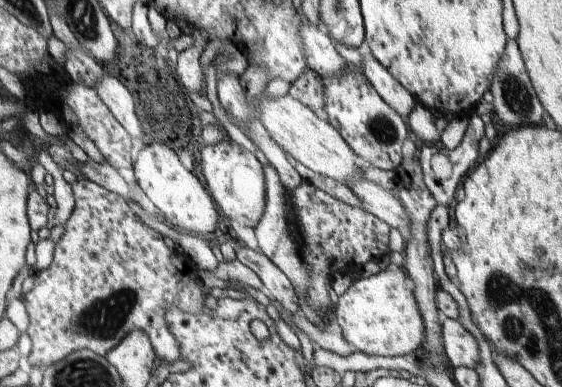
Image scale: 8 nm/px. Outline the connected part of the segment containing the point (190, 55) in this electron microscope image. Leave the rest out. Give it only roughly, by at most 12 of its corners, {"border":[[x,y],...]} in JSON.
{"border":[[195,28],[193,45],[178,55],[175,71],[189,91],[205,91],[199,57],[209,39]]}

